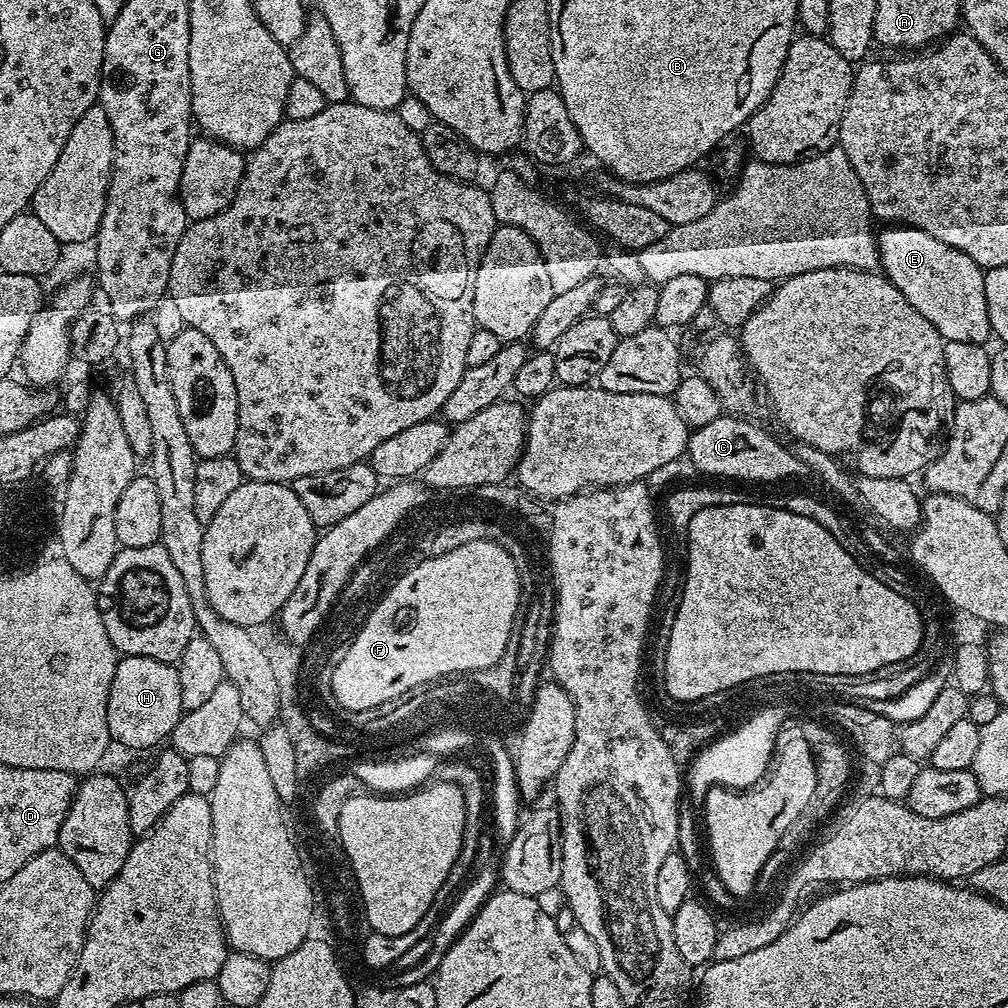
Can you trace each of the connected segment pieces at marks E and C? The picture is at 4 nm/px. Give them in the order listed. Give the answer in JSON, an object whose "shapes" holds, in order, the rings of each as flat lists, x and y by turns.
{"shapes":[[[905,224,881,227,876,244,880,247,883,275,945,341,989,343,992,331,990,318,986,318,985,269,980,268,970,254,962,254,962,250,938,242,934,234,908,228]],[[721,414,714,418,714,422,691,433,686,456,692,460,697,473,725,476,728,482,753,480,756,484,776,484,779,480,788,480,805,471,805,464,791,447,788,449,782,441,775,440,766,429,742,419,746,418,736,414]]]}

